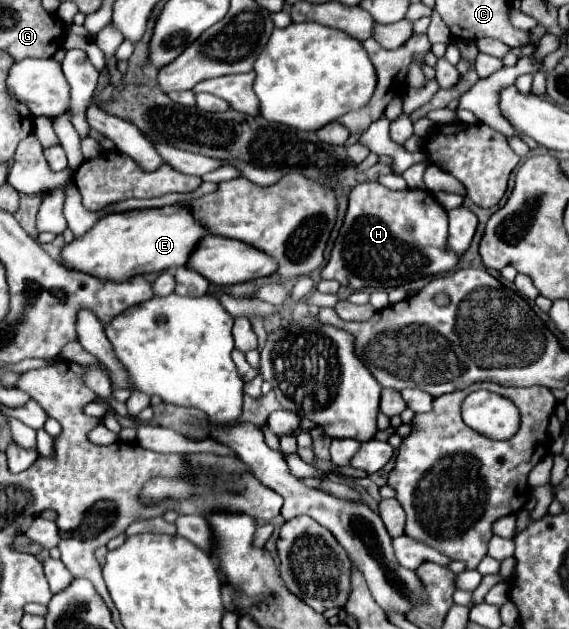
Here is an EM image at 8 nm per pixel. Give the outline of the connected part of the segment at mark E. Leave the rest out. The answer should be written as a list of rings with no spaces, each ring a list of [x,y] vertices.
[[[168,205],[160,209],[132,209],[124,213],[104,215],[88,233],[76,237],[60,251],[62,263],[72,271],[82,271],[106,281],[126,281],[136,275],[160,273],[168,267],[182,267],[200,237],[206,231],[190,217],[182,205]]]

